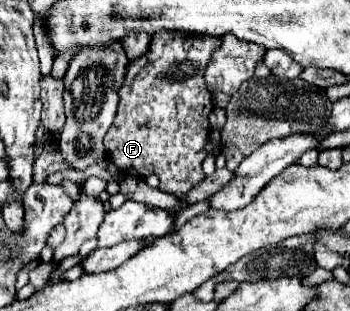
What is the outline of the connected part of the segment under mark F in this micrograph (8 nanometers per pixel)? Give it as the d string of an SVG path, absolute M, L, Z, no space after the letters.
M161 31L151 37L149 53L139 57L137 61L129 61L129 69L125 69L125 81L119 89L119 113L115 117L113 129L105 135L105 151L109 163L117 167L119 173L145 179L149 175L159 177L159 189L177 195L179 199L199 185L205 179L201 169L203 159L209 155L209 113L213 111L213 97L205 87L203 73L211 53L217 49L219 41L215 37L187 37L185 33L169 33Z

